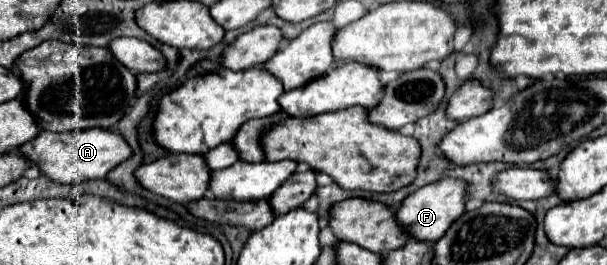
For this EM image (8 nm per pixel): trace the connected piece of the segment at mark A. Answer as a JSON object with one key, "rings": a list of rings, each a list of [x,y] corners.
{"rings":[[[42,130],[38,138],[32,142],[26,142],[18,148],[24,156],[28,156],[42,174],[52,178],[60,184],[72,184],[72,182],[84,182],[88,178],[104,178],[110,170],[114,170],[118,164],[128,160],[132,156],[132,148],[124,140],[122,134],[112,130],[80,130],[80,132],[62,132],[54,134],[48,130]]]}

